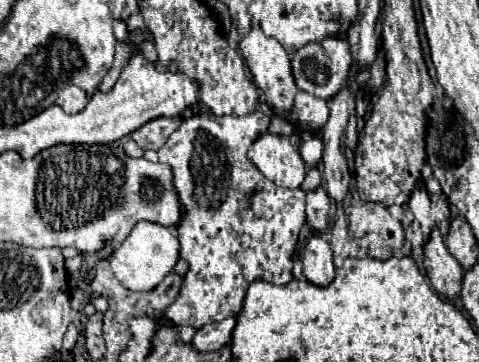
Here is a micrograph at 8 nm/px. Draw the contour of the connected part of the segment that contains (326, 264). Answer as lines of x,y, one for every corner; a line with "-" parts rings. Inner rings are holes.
314,234
308,240
302,256
302,270
304,270
304,278
312,284
326,286
328,282
332,282
336,272
332,262
332,250
330,244
320,234

